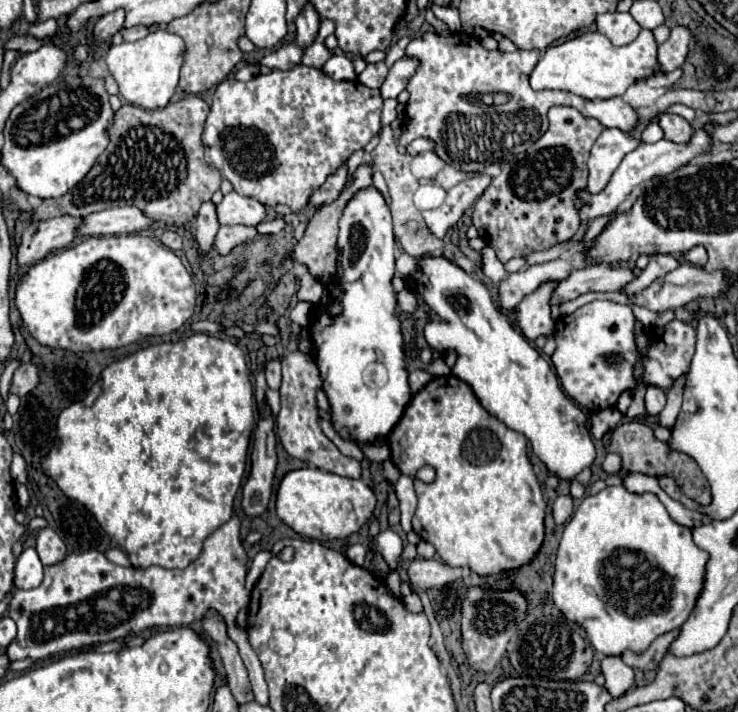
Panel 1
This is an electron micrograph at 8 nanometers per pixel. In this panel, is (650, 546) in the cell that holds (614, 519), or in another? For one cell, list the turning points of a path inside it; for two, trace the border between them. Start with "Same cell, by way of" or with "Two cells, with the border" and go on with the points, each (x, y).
Same cell, by way of (634, 541)

